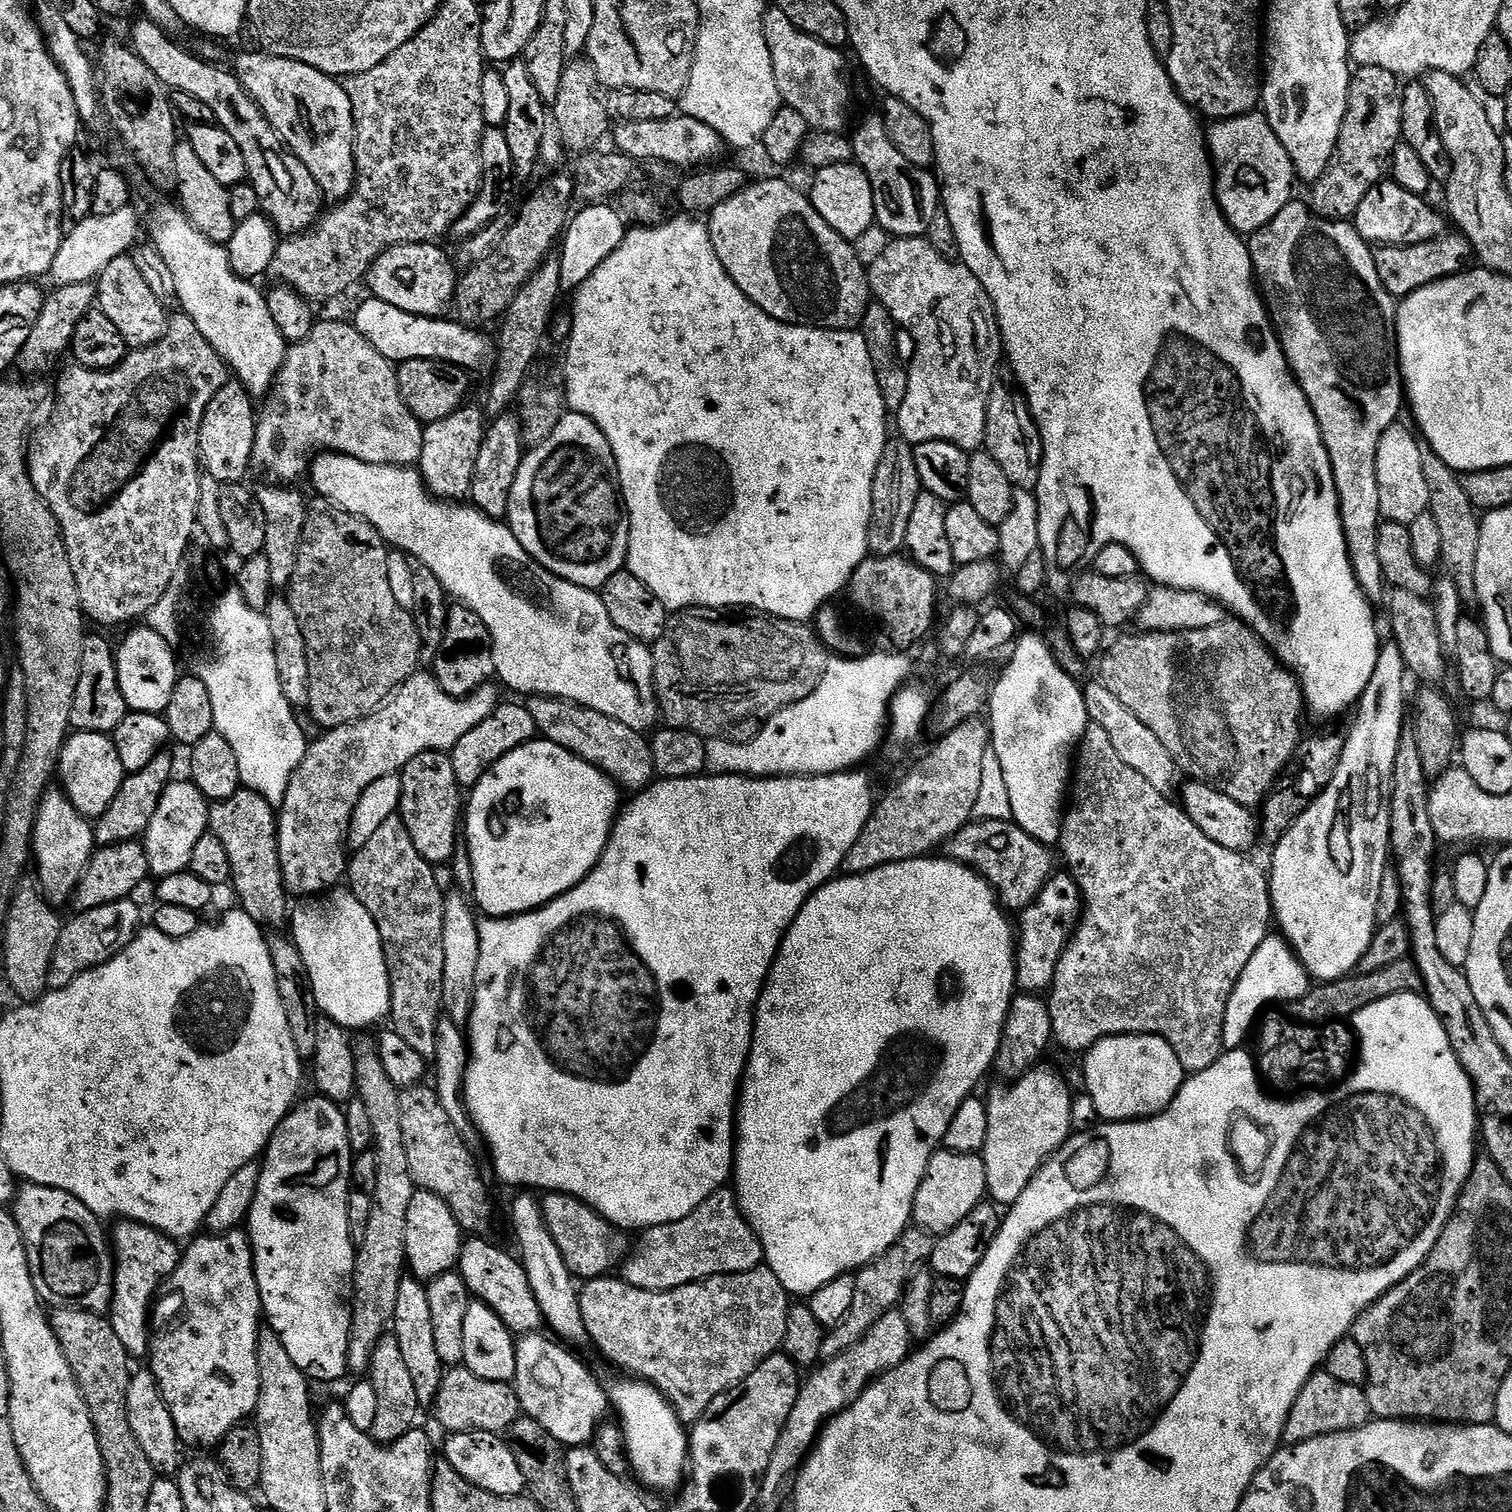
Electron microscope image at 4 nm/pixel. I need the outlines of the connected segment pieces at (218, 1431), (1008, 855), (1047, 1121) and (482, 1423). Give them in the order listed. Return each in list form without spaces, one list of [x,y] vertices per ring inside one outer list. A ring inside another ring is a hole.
[[[247,1231],[204,1234],[189,1244],[192,1245],[183,1249],[177,1266],[180,1276],[176,1276],[176,1288],[180,1288],[176,1296],[184,1303],[184,1309],[173,1328],[151,1337],[150,1370],[162,1390],[162,1398],[174,1418],[181,1441],[185,1445],[201,1444],[208,1448],[211,1444],[212,1447],[219,1445],[230,1429],[243,1425],[247,1421],[244,1419],[247,1416],[249,1419],[256,1411],[260,1389],[256,1335],[262,1327],[262,1309]]]
[[[1012,820],[969,822],[965,828],[958,830],[958,834],[954,834],[952,839],[948,841],[946,851],[951,859],[976,869],[991,884],[999,903],[1012,914],[1019,914],[1026,906],[1030,906],[1030,902],[1034,902],[1034,898],[1038,898],[1042,886],[1046,886],[1046,882],[1052,877],[1054,871],[1054,865],[1052,865],[1053,849],[1047,844],[1030,838],[1030,834],[1026,834],[1026,830],[1019,828]]]
[[[1044,1067],[1033,1068],[1031,1072],[1004,1086],[1008,1088],[996,1088],[986,1096],[988,1125],[982,1155],[986,1166],[988,1196],[1000,1206],[1010,1206],[1022,1198],[1022,1190],[1030,1186],[1034,1174],[1038,1174],[1040,1167],[1068,1141],[1074,1131],[1070,1122],[1073,1093],[1068,1092],[1067,1082],[1058,1073]]]
[[[452,1366],[445,1371],[442,1386],[436,1395],[434,1411],[437,1422],[448,1434],[454,1432],[504,1434],[522,1414],[519,1399],[511,1383],[486,1382],[486,1378],[478,1378],[470,1369],[463,1366]]]

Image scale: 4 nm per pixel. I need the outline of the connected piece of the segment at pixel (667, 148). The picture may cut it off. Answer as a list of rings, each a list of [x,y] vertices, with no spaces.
[[[677,114],[670,118],[662,118],[662,122],[634,122],[633,120],[620,120],[615,125],[614,136],[616,132],[615,151],[622,156],[628,156],[631,160],[643,162],[643,160],[657,160],[660,164],[673,164],[676,168],[683,170],[696,170],[701,166],[711,165],[720,155],[726,151],[724,140],[718,134],[718,130],[710,130],[706,122],[698,122],[698,118],[690,118],[683,114]]]

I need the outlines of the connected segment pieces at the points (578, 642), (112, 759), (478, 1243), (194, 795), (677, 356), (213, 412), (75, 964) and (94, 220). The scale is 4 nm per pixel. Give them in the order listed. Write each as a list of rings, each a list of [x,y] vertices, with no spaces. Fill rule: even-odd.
[[[325,451],[311,461],[311,476],[312,484],[316,487],[315,495],[317,497],[335,504],[336,507],[350,513],[351,516],[365,520],[370,526],[374,526],[374,530],[378,530],[378,534],[385,544],[403,552],[405,556],[411,558],[415,563],[424,564],[430,570],[434,570],[434,578],[438,578],[438,582],[442,582],[442,586],[448,591],[449,597],[453,601],[462,602],[463,607],[474,610],[474,614],[478,614],[478,618],[482,618],[482,622],[486,622],[488,632],[492,636],[492,653],[494,654],[496,676],[505,689],[508,687],[513,688],[516,692],[525,692],[525,697],[528,698],[537,695],[569,700],[575,704],[580,704],[584,708],[598,710],[598,714],[606,714],[610,718],[622,722],[622,726],[630,726],[630,730],[635,732],[647,733],[657,727],[658,701],[656,698],[656,685],[652,682],[651,647],[640,643],[638,640],[630,639],[625,632],[618,630],[618,626],[614,626],[610,614],[606,614],[606,606],[603,599],[593,589],[583,588],[574,582],[566,582],[562,578],[558,578],[550,570],[546,570],[533,556],[526,554],[526,550],[522,550],[518,538],[514,538],[514,534],[509,530],[507,523],[490,519],[486,514],[479,512],[471,503],[436,499],[429,492],[428,487],[425,486],[424,479],[420,477],[419,471],[412,466],[399,468],[393,464],[371,464],[370,462],[362,462],[358,458],[344,456],[341,452]]]
[[[73,731],[62,746],[58,769],[59,787],[74,810],[87,816],[89,821],[99,820],[102,814],[106,814],[106,810],[110,810],[110,802],[114,802],[114,798],[118,798],[118,790],[122,790],[125,775],[122,758],[118,758],[118,750],[111,735]]]
[[[468,1238],[460,1247],[458,1271],[469,1293],[479,1303],[490,1306],[513,1335],[523,1336],[539,1331],[544,1319],[543,1305],[538,1296],[520,1296],[520,1292],[524,1292],[524,1284],[516,1284],[516,1276],[520,1276],[520,1280],[527,1276],[523,1263],[515,1255],[512,1257],[498,1245],[484,1239],[488,1238]]]
[[[174,780],[168,784],[142,838],[149,873],[153,877],[169,876],[189,869],[195,843],[209,831],[209,810],[209,801],[190,780]]]
[[[680,214],[680,217],[678,217],[678,218],[677,218],[677,220],[676,220],[676,217],[675,217],[675,218],[669,218],[669,220],[667,220],[667,222],[665,222],[665,223],[664,223],[664,224],[659,224],[659,225],[658,225],[658,226],[654,226],[654,227],[653,227],[653,228],[638,228],[638,227],[635,227],[635,226],[632,226],[632,227],[629,227],[629,228],[628,228],[628,229],[627,229],[627,232],[626,232],[626,234],[625,234],[625,237],[624,237],[624,238],[622,238],[622,242],[621,242],[621,244],[620,244],[620,245],[619,245],[619,246],[618,246],[618,248],[617,248],[617,249],[616,249],[616,250],[614,250],[614,252],[613,252],[613,253],[612,253],[612,254],[610,254],[610,256],[609,256],[609,257],[608,257],[608,258],[606,258],[606,260],[605,260],[605,261],[604,261],[604,262],[602,262],[602,264],[601,264],[601,265],[600,265],[600,266],[598,266],[598,268],[597,268],[597,269],[596,269],[596,270],[594,270],[594,272],[593,272],[593,273],[592,273],[592,274],[590,274],[590,276],[589,276],[589,277],[588,277],[588,278],[586,278],[586,280],[585,280],[585,281],[584,281],[584,282],[582,282],[582,284],[581,284],[581,285],[580,285],[580,287],[579,287],[579,288],[577,288],[577,289],[576,289],[576,290],[575,290],[575,292],[574,292],[574,297],[576,297],[576,301],[574,301],[574,302],[573,302],[573,304],[572,304],[572,309],[570,309],[570,315],[571,315],[571,317],[572,317],[572,332],[571,332],[571,334],[570,334],[570,335],[569,335],[569,338],[568,338],[568,340],[567,340],[567,341],[566,341],[566,347],[568,347],[568,357],[566,357],[566,358],[565,358],[565,360],[564,360],[564,380],[563,380],[563,379],[562,379],[562,387],[563,387],[563,390],[564,390],[564,394],[565,394],[565,397],[566,397],[566,404],[567,404],[567,407],[568,407],[568,408],[569,408],[569,409],[571,409],[571,411],[574,411],[574,412],[581,412],[581,414],[582,414],[582,415],[583,415],[583,416],[588,416],[588,417],[590,417],[590,418],[591,418],[591,419],[592,419],[592,421],[593,421],[593,422],[594,422],[594,423],[595,423],[595,424],[596,424],[596,425],[597,425],[597,426],[599,426],[599,428],[600,428],[600,429],[601,429],[601,430],[602,430],[602,434],[606,434],[606,438],[607,438],[607,439],[608,439],[608,441],[609,441],[609,442],[610,442],[610,446],[611,446],[611,447],[612,447],[612,449],[613,449],[613,450],[614,450],[614,458],[615,458],[615,459],[616,459],[616,469],[617,469],[617,470],[618,470],[618,474],[619,474],[619,475],[620,475],[620,494],[621,494],[621,496],[623,496],[623,497],[624,497],[624,506],[625,506],[625,509],[626,509],[626,511],[627,511],[627,514],[628,514],[628,559],[627,559],[627,561],[626,561],[626,568],[627,568],[627,571],[629,571],[629,572],[632,572],[632,573],[633,573],[633,574],[634,574],[634,578],[638,578],[638,582],[642,582],[642,583],[643,583],[643,584],[644,584],[644,585],[646,585],[646,586],[647,586],[647,587],[648,587],[648,588],[649,588],[649,589],[650,589],[650,590],[651,590],[651,592],[652,592],[652,593],[653,593],[653,594],[654,594],[654,598],[658,598],[658,602],[662,602],[662,606],[666,606],[666,607],[667,607],[667,608],[669,608],[669,609],[670,609],[670,610],[671,610],[671,611],[672,611],[672,612],[673,612],[673,613],[676,613],[676,614],[679,614],[679,613],[681,613],[681,612],[683,612],[683,611],[684,611],[684,609],[686,609],[686,608],[718,608],[718,609],[721,609],[721,610],[751,610],[751,611],[752,611],[752,612],[753,612],[753,613],[756,613],[756,614],[763,614],[763,615],[765,615],[765,616],[777,616],[777,617],[778,617],[778,618],[782,618],[782,619],[783,619],[783,620],[794,620],[794,621],[797,621],[797,622],[808,622],[808,621],[811,621],[811,620],[812,620],[812,619],[813,619],[813,617],[815,617],[815,615],[816,615],[816,613],[817,613],[817,612],[819,612],[819,611],[820,611],[820,609],[821,609],[821,608],[823,608],[823,607],[825,607],[825,605],[827,605],[827,604],[828,604],[828,603],[829,603],[829,602],[832,602],[832,601],[835,601],[835,600],[832,600],[832,599],[834,599],[834,598],[835,598],[835,596],[836,596],[836,595],[838,595],[838,594],[839,594],[839,592],[841,592],[841,593],[843,593],[843,592],[844,592],[844,591],[845,591],[845,589],[847,589],[847,587],[848,587],[848,583],[849,583],[849,582],[851,582],[851,580],[852,580],[852,575],[853,575],[853,574],[854,574],[854,570],[858,570],[858,566],[859,566],[859,565],[860,565],[860,563],[862,563],[862,562],[863,562],[863,561],[864,561],[864,560],[866,560],[866,559],[868,559],[868,557],[869,557],[869,555],[870,555],[870,553],[869,553],[869,551],[868,551],[868,531],[869,531],[869,530],[870,530],[870,506],[871,506],[871,505],[872,505],[872,483],[873,483],[873,482],[874,482],[874,470],[878,470],[878,458],[882,458],[882,450],[886,450],[886,446],[887,446],[887,445],[888,445],[888,441],[889,441],[889,439],[890,439],[890,433],[888,433],[888,420],[889,420],[889,424],[890,424],[890,413],[889,413],[889,410],[888,410],[888,407],[887,407],[887,406],[886,406],[886,402],[885,402],[885,401],[884,401],[884,399],[883,399],[883,398],[882,398],[882,390],[881,390],[881,389],[880,389],[880,387],[879,387],[879,386],[878,386],[878,378],[877,378],[877,377],[876,377],[876,371],[875,371],[875,370],[874,370],[874,362],[873,362],[873,361],[872,361],[872,359],[871,359],[871,358],[870,358],[870,350],[869,350],[869,349],[868,349],[868,347],[867,347],[867,346],[866,346],[866,338],[865,338],[865,337],[864,337],[864,334],[863,334],[863,331],[860,331],[860,330],[837,330],[837,329],[835,329],[835,328],[808,328],[808,327],[807,327],[807,326],[805,326],[805,325],[804,325],[804,324],[783,324],[783,323],[782,323],[782,322],[778,322],[778,321],[777,321],[777,320],[775,320],[775,319],[774,319],[774,318],[770,318],[770,317],[769,317],[769,316],[767,316],[767,314],[766,314],[766,313],[764,313],[764,311],[762,311],[762,309],[761,309],[761,308],[759,308],[759,307],[758,307],[758,305],[757,305],[757,304],[755,304],[755,303],[754,303],[754,302],[750,302],[750,298],[746,298],[746,294],[742,294],[742,290],[738,290],[738,286],[737,286],[737,285],[736,285],[736,283],[735,283],[735,282],[734,282],[734,278],[730,278],[730,274],[726,274],[726,270],[725,270],[725,269],[724,269],[724,267],[723,267],[723,266],[722,266],[722,262],[718,262],[718,254],[714,254],[714,246],[713,246],[713,245],[712,245],[712,243],[711,243],[711,242],[710,242],[710,234],[709,234],[709,233],[708,233],[708,226],[707,226],[707,223],[705,223],[705,221],[704,221],[704,220],[703,220],[703,219],[700,219],[700,218],[693,218],[693,217],[692,217],[692,216],[691,216],[691,215],[688,215],[688,214]]]
[[[229,379],[227,384],[210,398],[198,434],[200,463],[203,471],[216,478],[221,485],[238,484],[245,479],[248,467],[254,464],[254,438],[258,419],[257,401],[239,380]]]
[[[132,898],[115,900],[94,910],[76,912],[73,920],[69,924],[67,921],[61,927],[58,946],[54,950],[48,971],[49,989],[70,986],[70,982],[77,980],[81,974],[110,962],[110,958],[114,958],[122,950],[126,950],[126,946],[130,946],[130,942],[142,927],[140,908],[134,901]]]
[[[135,207],[114,210],[114,214],[105,216],[85,215],[81,224],[67,229],[60,241],[60,249],[54,258],[54,266],[50,273],[51,283],[55,287],[70,286],[70,282],[93,282],[114,262],[114,258],[127,256],[136,247],[140,236],[140,220],[136,217]]]

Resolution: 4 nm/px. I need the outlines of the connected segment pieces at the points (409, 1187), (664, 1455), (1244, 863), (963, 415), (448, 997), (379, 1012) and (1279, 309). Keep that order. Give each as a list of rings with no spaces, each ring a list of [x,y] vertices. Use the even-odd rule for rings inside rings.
[[[368,1034],[361,1036],[364,1037],[362,1037],[361,1040],[357,1039],[352,1049],[352,1053],[354,1054],[354,1074],[356,1075],[356,1096],[366,1106],[366,1111],[368,1111],[370,1123],[374,1130],[374,1142],[372,1143],[370,1151],[374,1154],[374,1162],[378,1162],[378,1179],[374,1186],[374,1190],[370,1194],[372,1198],[370,1223],[366,1225],[366,1234],[358,1242],[358,1247],[356,1249],[356,1265],[352,1271],[352,1278],[350,1281],[350,1307],[352,1310],[352,1321],[350,1322],[350,1344],[348,1346],[348,1371],[352,1374],[355,1374],[355,1372],[360,1372],[360,1374],[367,1373],[368,1367],[370,1366],[370,1358],[374,1354],[374,1346],[378,1346],[378,1342],[389,1331],[392,1322],[392,1315],[394,1314],[394,1306],[398,1303],[399,1284],[406,1277],[406,1261],[404,1259],[404,1255],[406,1254],[406,1210],[410,1210],[410,1198],[414,1198],[414,1194],[418,1190],[416,1184],[412,1181],[410,1162],[406,1159],[406,1146],[402,1142],[402,1106],[400,1105],[401,1089],[397,1088],[394,1082],[390,1082],[390,1074],[386,1074],[386,1066],[382,1066],[382,1058],[380,1057],[380,1049],[377,1041],[373,1039],[373,1037],[371,1040],[371,1038],[368,1037]]]
[[[624,1378],[628,1380],[616,1380],[612,1385],[608,1384],[606,1391],[611,1407],[616,1410],[618,1423],[624,1431],[624,1445],[628,1448],[628,1462],[631,1471],[641,1480],[639,1483],[645,1489],[653,1488],[656,1492],[672,1492],[685,1483],[686,1469],[688,1467],[688,1437],[686,1426],[680,1421],[680,1416],[672,1409],[672,1405],[652,1384],[645,1384],[639,1378]]]
[[[1089,723],[1084,729],[1084,736],[1074,756],[1074,779],[1070,784],[1070,803],[1067,805],[1064,822],[1060,825],[1060,842],[1058,852],[1064,855],[1067,871],[1071,872],[1080,887],[1080,897],[1084,900],[1084,910],[1080,913],[1080,923],[1076,933],[1069,940],[1062,958],[1058,962],[1058,970],[1054,974],[1054,982],[1046,999],[1050,1010],[1052,1035],[1055,1043],[1061,1044],[1068,1052],[1087,1053],[1099,1040],[1107,1036],[1161,1036],[1178,1054],[1178,1062],[1182,1062],[1185,1073],[1195,1074],[1214,1066],[1214,1062],[1225,1051],[1224,1019],[1226,1006],[1230,1002],[1230,994],[1242,974],[1246,970],[1246,962],[1254,958],[1254,950],[1262,946],[1262,942],[1270,935],[1274,924],[1272,911],[1272,894],[1268,891],[1269,877],[1251,860],[1251,855],[1234,850],[1226,850],[1226,846],[1218,846],[1184,813],[1179,803],[1171,804],[1169,797],[1163,792],[1154,790],[1142,774],[1137,774],[1118,758],[1114,746],[1110,746],[1110,738],[1106,738],[1106,730],[1102,726]]]
[[[901,236],[889,239],[887,242],[889,244],[877,254],[876,261],[873,264],[869,263],[867,265],[868,287],[875,303],[881,304],[892,315],[892,320],[896,325],[903,329],[903,331],[905,328],[912,335],[913,342],[916,343],[916,353],[912,356],[912,364],[909,363],[907,365],[908,385],[906,386],[906,398],[902,402],[899,412],[895,413],[894,416],[895,423],[896,420],[900,423],[899,435],[913,446],[922,442],[941,440],[942,442],[950,442],[969,454],[983,449],[984,435],[986,434],[986,414],[988,413],[988,395],[992,393],[993,384],[997,383],[996,367],[999,366],[1000,360],[1002,364],[1002,341],[994,306],[990,302],[982,282],[978,282],[978,278],[974,278],[972,271],[962,262],[949,258],[924,236]]]
[[[460,890],[453,891],[449,891],[444,897],[444,917],[442,918],[442,950],[446,953],[446,970],[442,974],[442,994],[444,995],[442,1012],[447,1019],[464,1030],[468,1027],[468,1019],[472,1017],[472,1007],[476,997],[480,925],[469,897]]]
[[[332,890],[315,898],[305,899],[291,909],[290,939],[302,954],[302,962],[306,962],[306,970],[310,974],[310,986],[314,990],[316,1007],[325,1016],[338,1022],[344,1028],[368,1030],[371,1024],[390,1013],[390,978],[386,970],[386,958],[382,938],[378,934],[378,926],[374,926],[374,918],[352,891]]]
[[[1289,202],[1286,206],[1282,206],[1282,210],[1278,210],[1278,214],[1274,214],[1274,218],[1269,224],[1251,233],[1250,239],[1247,241],[1248,253],[1252,259],[1252,270],[1258,291],[1265,308],[1268,309],[1268,318],[1272,321],[1272,329],[1276,331],[1276,336],[1280,340],[1284,357],[1288,360],[1288,367],[1292,369],[1293,376],[1302,386],[1302,390],[1314,410],[1314,418],[1318,418],[1322,442],[1330,454],[1334,486],[1340,503],[1342,530],[1346,538],[1346,550],[1352,563],[1354,578],[1358,578],[1358,586],[1365,598],[1368,599],[1369,604],[1379,606],[1379,604],[1383,605],[1386,600],[1386,581],[1382,574],[1382,562],[1378,562],[1378,534],[1376,533],[1382,523],[1380,507],[1378,506],[1378,470],[1376,469],[1378,438],[1382,438],[1382,434],[1386,434],[1388,427],[1401,419],[1400,403],[1403,405],[1406,400],[1400,374],[1400,353],[1396,351],[1396,310],[1398,304],[1382,286],[1382,278],[1378,278],[1378,268],[1374,266],[1373,249],[1368,241],[1362,238],[1362,234],[1358,234],[1355,223],[1347,220],[1328,220],[1325,216],[1317,216],[1307,203],[1296,203]]]

